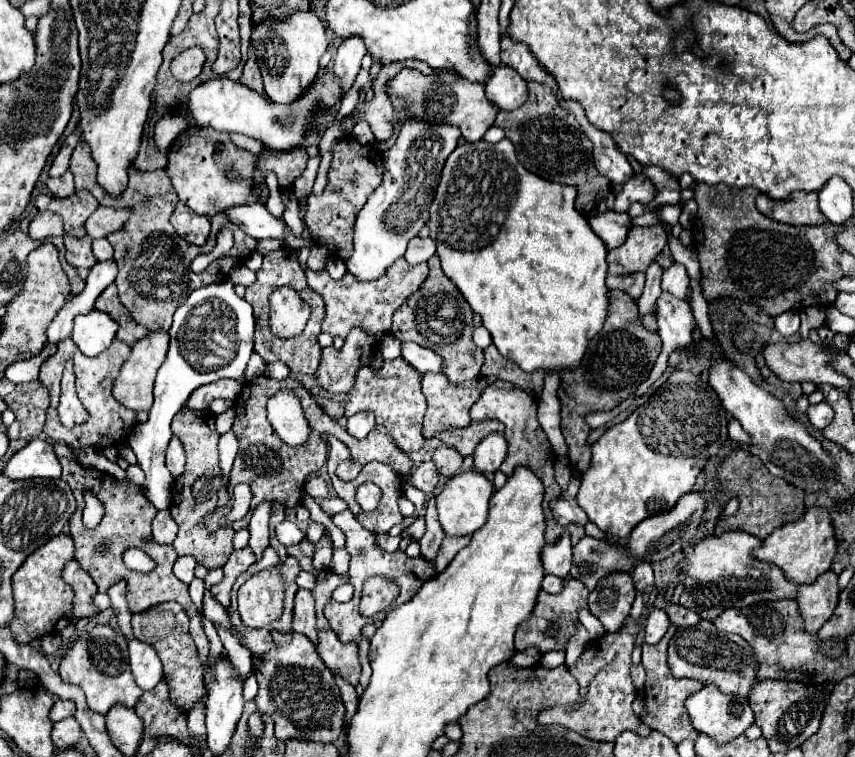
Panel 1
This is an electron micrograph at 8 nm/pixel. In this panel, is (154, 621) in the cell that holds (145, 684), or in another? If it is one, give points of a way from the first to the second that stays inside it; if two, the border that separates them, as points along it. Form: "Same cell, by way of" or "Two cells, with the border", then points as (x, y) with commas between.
Two cells, with the border (134, 638), (143, 643), (151, 644), (151, 647), (154, 647), (156, 652), (159, 653), (158, 656), (164, 669), (164, 680)

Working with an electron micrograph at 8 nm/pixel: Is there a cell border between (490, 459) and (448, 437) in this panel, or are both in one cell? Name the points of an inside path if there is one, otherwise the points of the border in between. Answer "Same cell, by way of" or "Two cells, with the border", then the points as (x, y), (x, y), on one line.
Two cells, with the border (473, 456), (475, 449), (477, 448), (477, 445), (479, 445), (479, 443), (484, 438), (487, 438), (489, 435), (492, 435), (493, 433), (504, 434)

